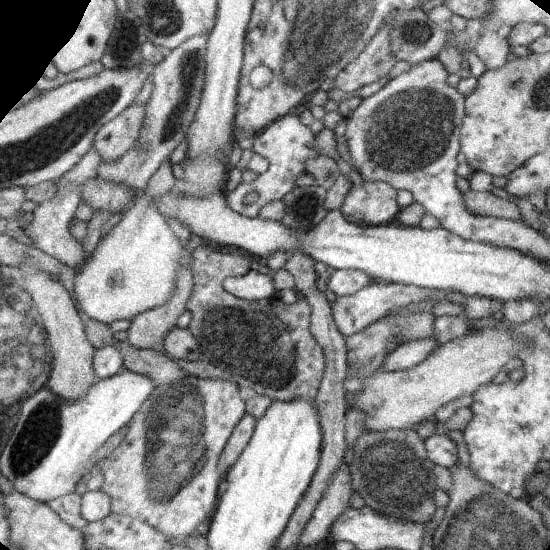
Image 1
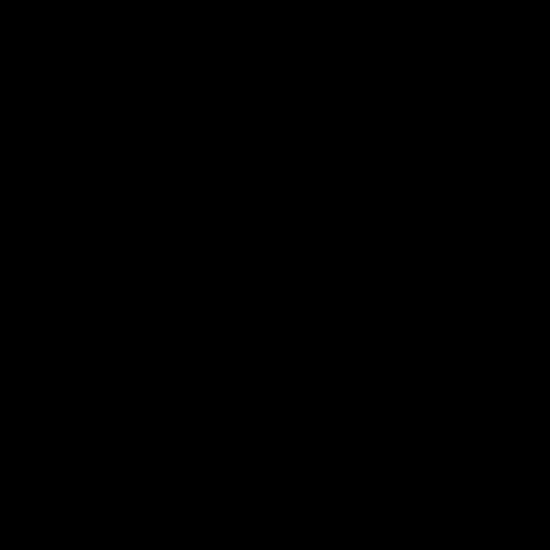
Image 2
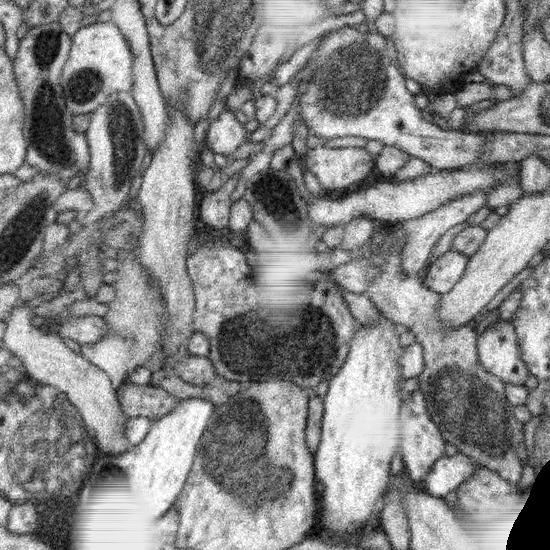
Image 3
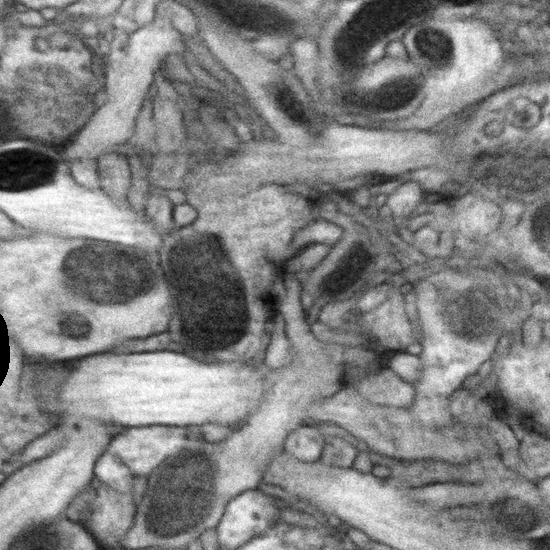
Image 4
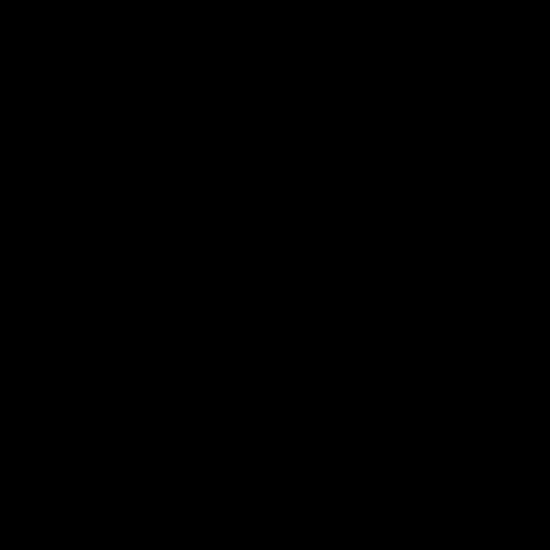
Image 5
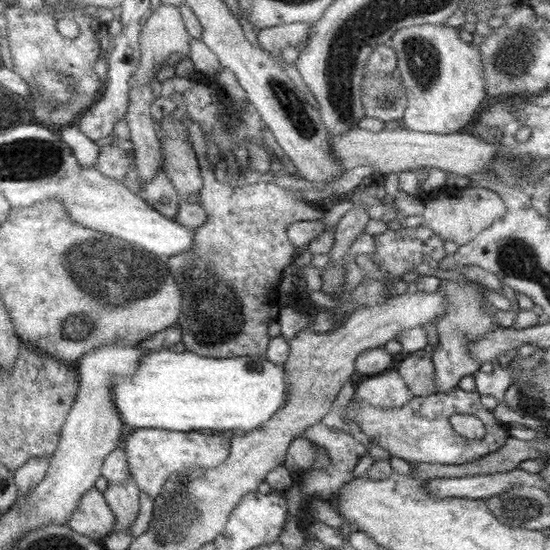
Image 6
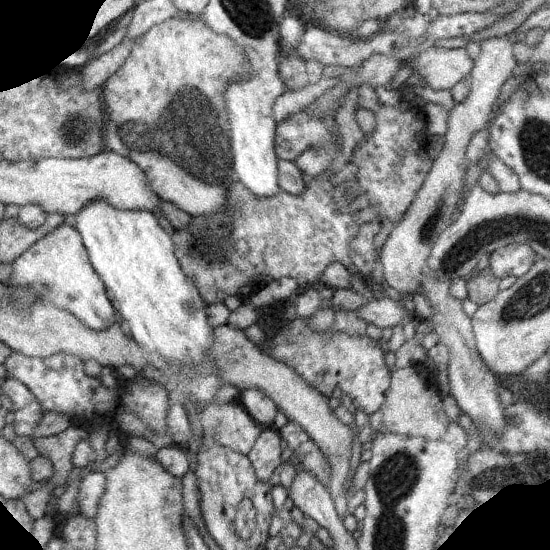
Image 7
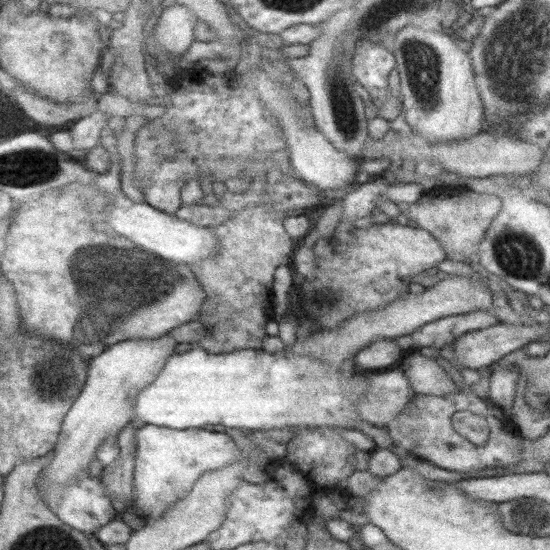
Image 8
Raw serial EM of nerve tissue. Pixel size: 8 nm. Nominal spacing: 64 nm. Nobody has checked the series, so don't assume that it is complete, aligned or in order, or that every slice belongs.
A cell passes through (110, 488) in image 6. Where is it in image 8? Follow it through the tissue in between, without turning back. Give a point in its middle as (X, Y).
(119, 477)

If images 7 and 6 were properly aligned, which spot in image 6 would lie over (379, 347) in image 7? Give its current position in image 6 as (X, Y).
(388, 228)

